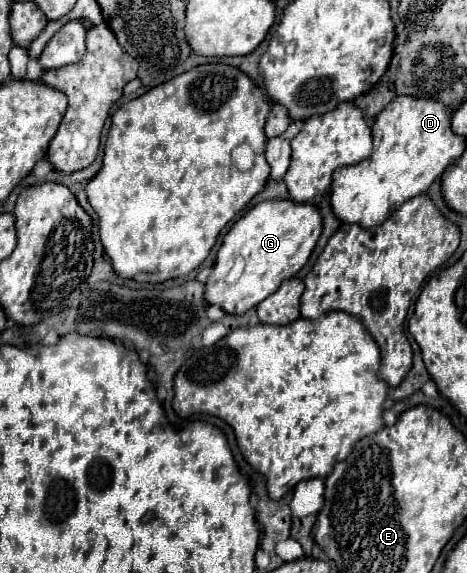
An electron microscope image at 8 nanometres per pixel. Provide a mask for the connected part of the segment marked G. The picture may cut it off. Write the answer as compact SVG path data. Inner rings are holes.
M281 199L255 205L225 235L217 253L215 269L205 283L205 301L235 315L243 315L251 307L257 307L265 297L277 291L283 279L293 277L307 263L321 231L323 217L313 203ZM233 267L243 269L241 273L235 273L235 279L231 281L229 273Z

